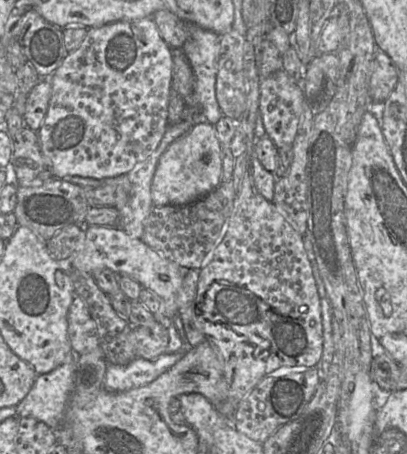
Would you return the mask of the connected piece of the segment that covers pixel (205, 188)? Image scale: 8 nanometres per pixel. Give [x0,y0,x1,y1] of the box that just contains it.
[151,124,222,206]

